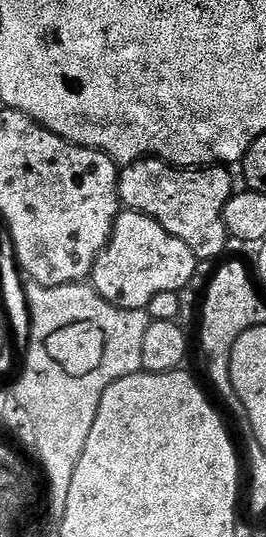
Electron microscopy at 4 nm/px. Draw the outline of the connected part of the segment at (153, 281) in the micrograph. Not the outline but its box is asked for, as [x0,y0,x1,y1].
[89,210,201,311]

